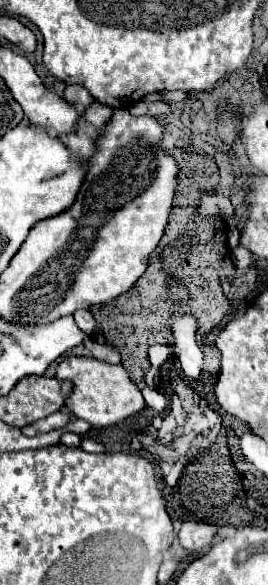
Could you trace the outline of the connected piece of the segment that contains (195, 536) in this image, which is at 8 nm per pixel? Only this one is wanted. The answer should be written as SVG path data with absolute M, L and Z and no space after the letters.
M184 521L178 531L178 541L188 551L200 551L202 547L210 545L216 533L216 525L198 523L198 521Z

